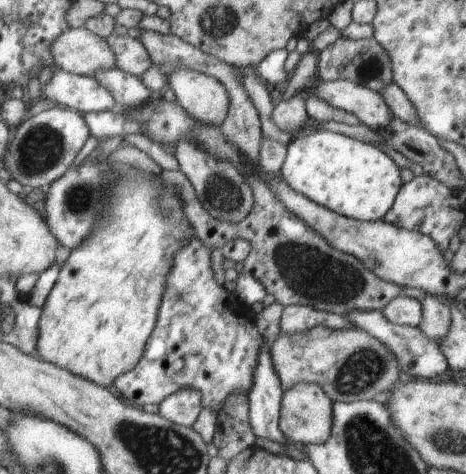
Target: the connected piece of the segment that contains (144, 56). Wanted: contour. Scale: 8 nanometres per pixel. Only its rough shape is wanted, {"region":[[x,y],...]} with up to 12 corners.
{"region":[[123,31],[108,38],[117,68],[143,76],[155,67],[148,48]]}

